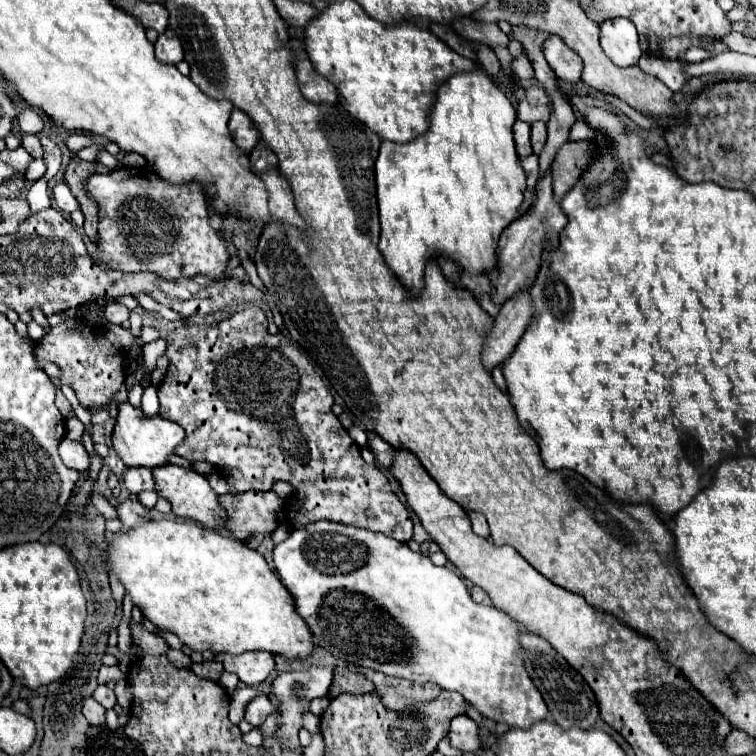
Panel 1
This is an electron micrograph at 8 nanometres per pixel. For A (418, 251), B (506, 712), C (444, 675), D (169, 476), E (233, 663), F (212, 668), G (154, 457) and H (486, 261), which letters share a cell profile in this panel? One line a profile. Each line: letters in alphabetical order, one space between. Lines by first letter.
A H
B C
D
E
F
G

